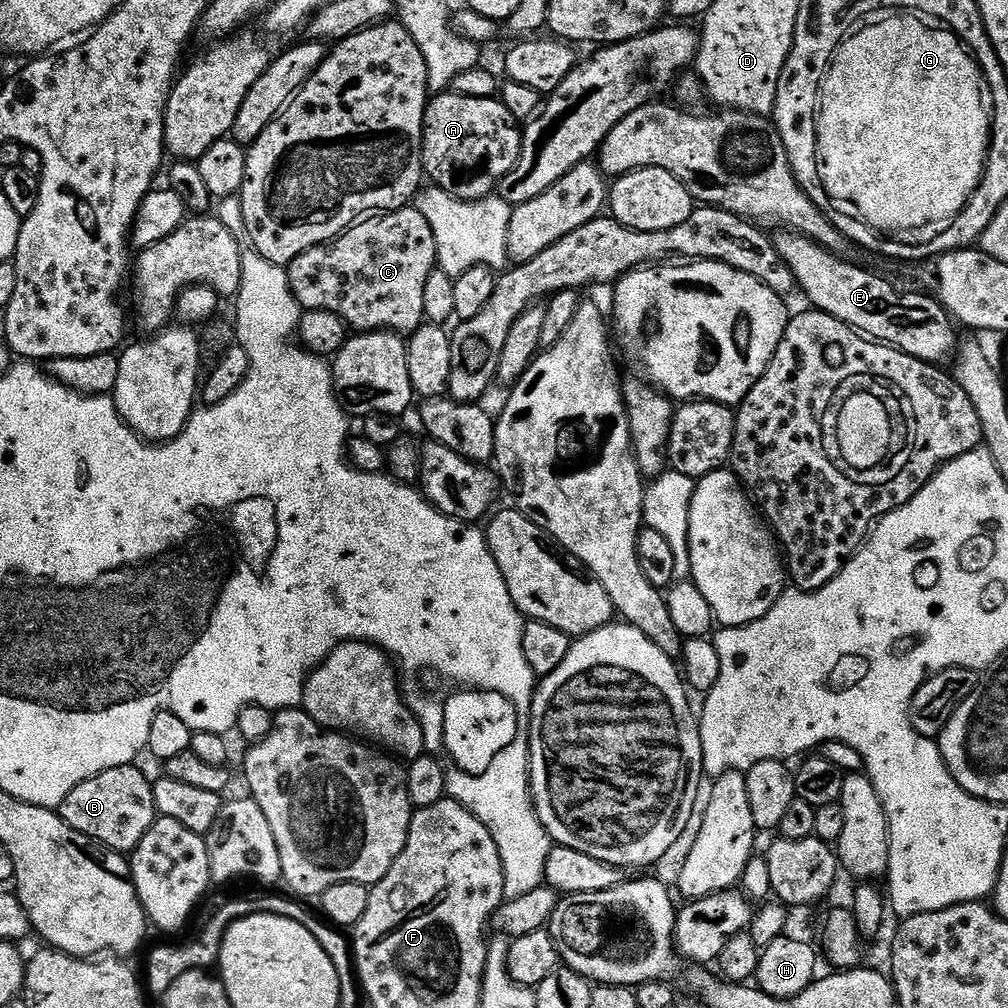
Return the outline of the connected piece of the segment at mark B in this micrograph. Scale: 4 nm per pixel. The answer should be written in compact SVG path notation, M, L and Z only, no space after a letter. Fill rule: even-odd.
M135 763L123 764L78 785L64 799L64 821L106 848L121 854L131 853L158 819L153 781L148 781L147 774L136 767Z

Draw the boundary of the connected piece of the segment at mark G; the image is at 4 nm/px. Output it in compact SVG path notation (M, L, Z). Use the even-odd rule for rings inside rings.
M888 14L885 18L877 19L876 24L872 26L863 26L856 33L855 39L852 45L844 48L844 54L840 55L840 65L856 68L860 64L860 72L847 72L847 70L841 70L831 76L825 89L824 98L824 113L828 116L823 119L823 140L824 140L824 156L828 156L828 177L832 179L832 188L836 188L836 192L840 192L840 196L852 196L852 200L856 200L856 204L860 204L860 208L864 208L864 212L868 212L868 216L872 216L872 220L876 220L876 224L880 224L880 228L888 228L888 232L896 232L896 236L900 236L900 240L912 240L912 232L928 232L928 236L932 236L932 232L940 232L941 229L952 228L951 223L954 220L959 219L959 215L963 215L963 211L967 211L968 203L966 200L974 194L974 186L976 185L977 177L983 177L984 164L988 160L988 147L989 137L992 134L992 119L990 115L990 104L987 99L982 97L978 90L978 79L976 65L972 64L972 61L968 59L968 56L964 55L964 51L961 51L963 46L961 43L957 43L953 40L952 36L948 33L931 32L931 29L924 28L925 23L922 17L912 18L907 14Z

